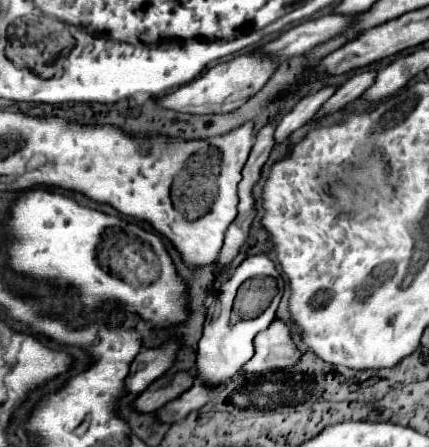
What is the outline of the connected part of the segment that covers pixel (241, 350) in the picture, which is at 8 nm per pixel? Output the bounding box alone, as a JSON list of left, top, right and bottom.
[196,255,280,387]

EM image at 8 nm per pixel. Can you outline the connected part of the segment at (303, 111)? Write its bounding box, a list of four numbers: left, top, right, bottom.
[276,85,336,143]

